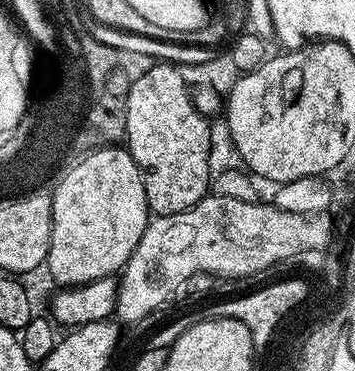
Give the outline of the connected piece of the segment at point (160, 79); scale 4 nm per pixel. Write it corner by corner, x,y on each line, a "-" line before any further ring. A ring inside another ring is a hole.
151,64
138,78
132,77
126,94
126,149
143,171
147,209
155,216
173,216
188,210
207,196
211,188
208,119
195,111
192,95
183,79
184,71
174,64

